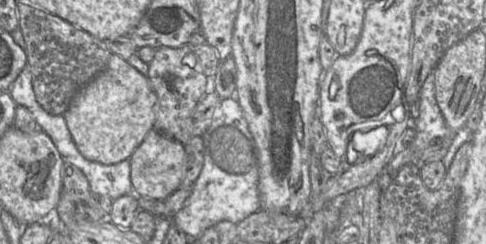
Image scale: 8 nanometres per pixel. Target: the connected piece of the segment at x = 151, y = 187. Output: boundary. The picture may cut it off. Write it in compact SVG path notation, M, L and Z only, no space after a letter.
M150 130L130 156L132 193L154 200L164 200L180 187L184 176L183 144L156 130Z

